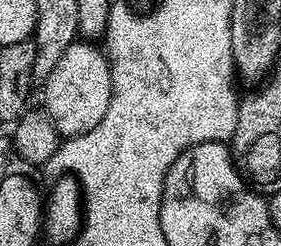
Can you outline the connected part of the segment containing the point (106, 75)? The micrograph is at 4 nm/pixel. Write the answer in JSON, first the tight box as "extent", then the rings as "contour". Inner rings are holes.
{"extent":[43,39,113,139],"contour":[[[85,39],[74,41],[67,51],[63,51],[63,59],[55,63],[55,71],[51,71],[49,78],[43,82],[43,108],[65,139],[78,137],[99,127],[113,98],[113,69],[104,52],[93,45],[96,44]]]}

